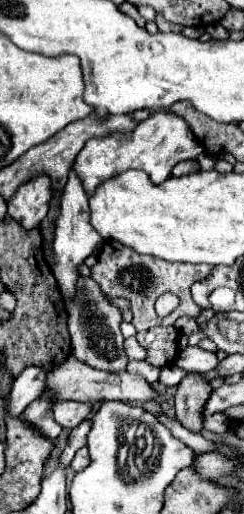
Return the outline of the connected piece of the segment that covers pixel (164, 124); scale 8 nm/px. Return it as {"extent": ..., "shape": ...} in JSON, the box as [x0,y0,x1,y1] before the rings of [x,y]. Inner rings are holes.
{"extent":[74,110,204,194],"shape":[[[160,110],[160,112],[154,112],[152,116],[148,116],[146,120],[138,122],[138,126],[130,134],[114,132],[114,134],[90,138],[84,144],[82,152],[76,156],[74,170],[78,172],[78,176],[82,176],[82,180],[86,180],[86,192],[92,194],[94,186],[98,186],[100,182],[104,182],[108,178],[114,178],[116,174],[130,170],[130,168],[148,172],[148,176],[156,184],[164,182],[178,162],[194,160],[202,152],[204,152],[204,148],[198,142],[198,138],[194,136],[194,132],[190,130],[188,122],[174,112]]]}

